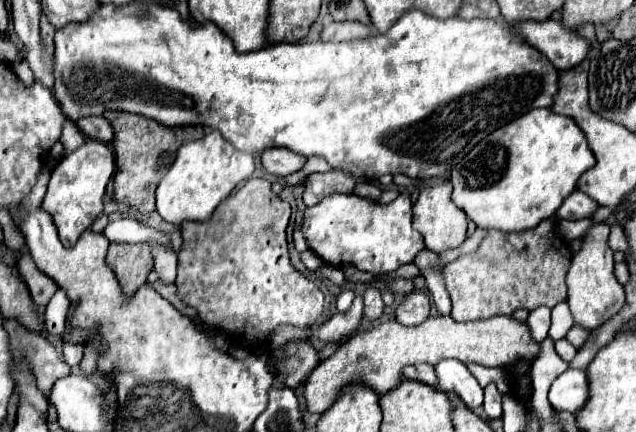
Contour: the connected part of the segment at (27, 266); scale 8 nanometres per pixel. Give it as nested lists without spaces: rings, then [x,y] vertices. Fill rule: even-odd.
[[[30,253],[20,255],[20,259],[18,259],[18,273],[20,273],[22,281],[26,281],[26,285],[30,287],[32,301],[38,307],[46,307],[50,297],[58,291],[58,285],[34,265]]]

